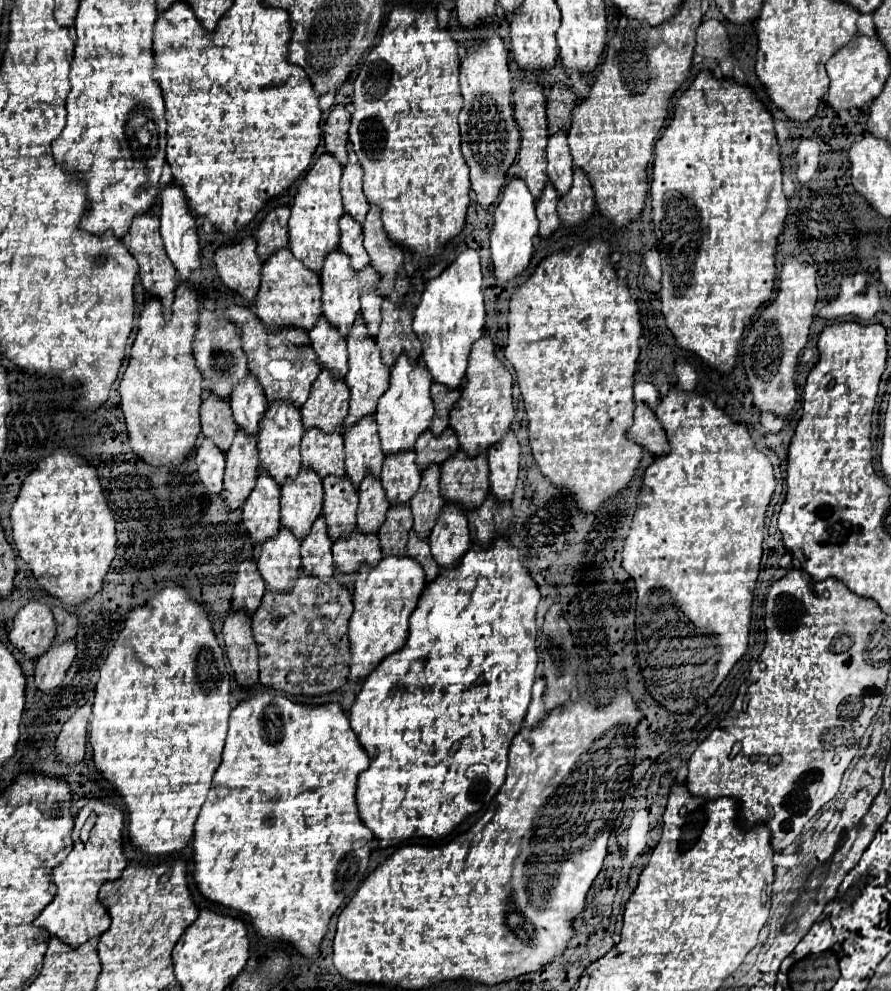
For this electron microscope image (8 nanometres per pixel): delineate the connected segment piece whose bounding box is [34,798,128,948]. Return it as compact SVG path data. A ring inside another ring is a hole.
M100 798L88 800L86 808L82 808L78 812L78 816L74 818L72 852L50 874L52 882L56 884L56 896L42 910L42 914L34 920L36 926L48 930L52 936L58 936L62 942L66 942L74 948L84 944L88 938L102 936L108 930L110 914L108 914L108 908L98 900L98 892L106 880L120 878L122 870L128 864L124 850L122 850L122 830L124 830L124 812L116 802L104 802ZM90 812L96 812L96 822L94 822L94 828L90 830L88 842L80 842L80 838L78 838L80 824L86 822Z

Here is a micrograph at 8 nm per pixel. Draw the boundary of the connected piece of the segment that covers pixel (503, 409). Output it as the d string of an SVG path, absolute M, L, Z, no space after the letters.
M484 330L482 338L472 344L472 352L468 358L468 370L462 384L462 396L450 412L450 426L456 430L460 446L468 450L468 454L476 456L480 450L486 450L510 428L514 422L514 406L512 406L512 376L506 366L494 354L494 342Z

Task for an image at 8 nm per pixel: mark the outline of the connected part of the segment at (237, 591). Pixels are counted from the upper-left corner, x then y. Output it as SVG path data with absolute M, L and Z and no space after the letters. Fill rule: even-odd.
M244 560L238 566L234 578L234 594L232 594L234 608L246 608L246 612L252 614L260 606L264 592L266 592L266 582L262 574L258 574L256 560Z

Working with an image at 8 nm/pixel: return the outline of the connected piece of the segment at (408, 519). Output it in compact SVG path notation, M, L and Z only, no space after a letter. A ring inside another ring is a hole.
M394 504L386 512L386 520L378 530L380 546L384 556L386 554L396 554L402 556L406 554L406 542L408 542L408 530L412 528L412 510L410 504Z

